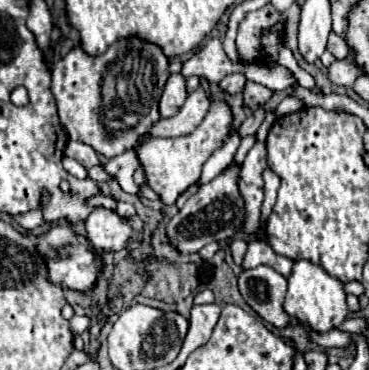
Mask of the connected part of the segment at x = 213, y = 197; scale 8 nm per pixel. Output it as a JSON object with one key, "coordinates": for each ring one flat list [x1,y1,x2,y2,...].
{"coordinates":[[229,165,229,167,225,167,225,169,221,171,221,175,217,175,213,181,201,185,201,187,199,187,199,193,193,195,193,197,185,203,185,207,167,223,167,235,169,235,171,243,175,243,177,249,187,255,187,253,199,251,201,247,205,247,205,245,211,243,211,241,219,241,219,243,221,243,221,241,231,239,231,237,235,235,235,231,241,227,243,219,245,219,245,199,243,199,241,191,239,191,239,165]]}

